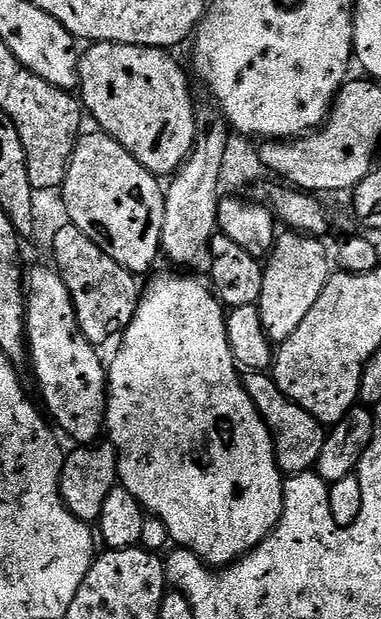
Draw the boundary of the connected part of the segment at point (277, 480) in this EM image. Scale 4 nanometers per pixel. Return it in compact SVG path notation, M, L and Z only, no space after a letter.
M164 272L156 276L140 294L136 304L136 313L130 326L124 329L119 341L120 349L116 352L112 364L107 365L108 374L108 414L106 417L106 436L116 450L118 460L118 480L134 498L144 507L149 516L156 516L166 526L168 539L173 545L186 548L193 552L200 561L217 569L223 570L229 564L236 563L247 556L270 533L275 532L282 518L284 509L284 482L280 467L276 465L276 447L272 445L272 435L264 419L258 414L250 394L246 394L241 369L230 350L230 342L226 334L225 305L221 304L215 291L207 283L195 280L192 276L182 276L174 272Z

